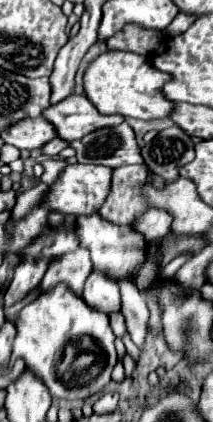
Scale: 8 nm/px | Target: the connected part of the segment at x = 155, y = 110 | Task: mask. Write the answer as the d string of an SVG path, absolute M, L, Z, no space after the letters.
M108 50L88 66L84 74L84 92L102 114L122 114L138 120L158 120L168 118L176 106L172 100L166 98L162 90L164 84L170 80L170 74L156 70L144 56Z

